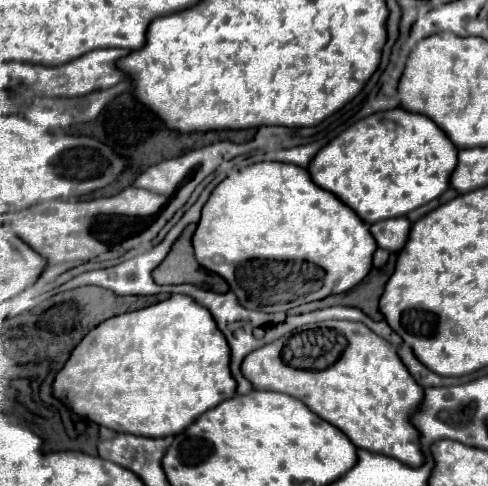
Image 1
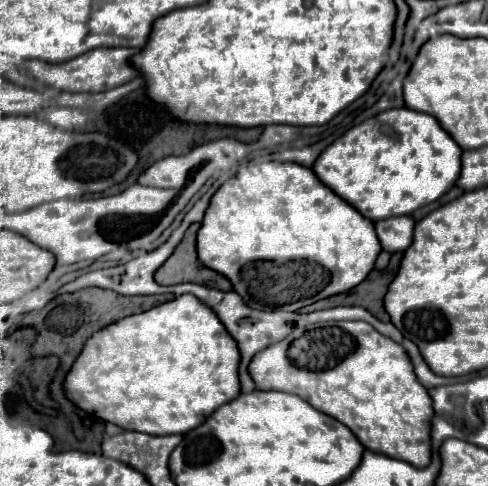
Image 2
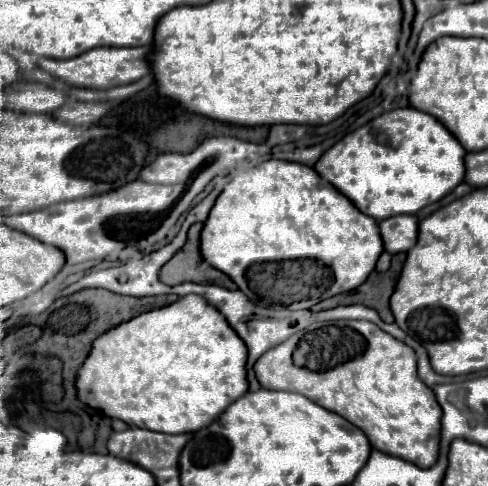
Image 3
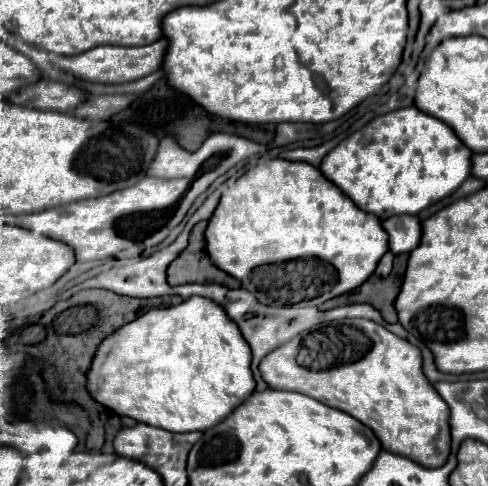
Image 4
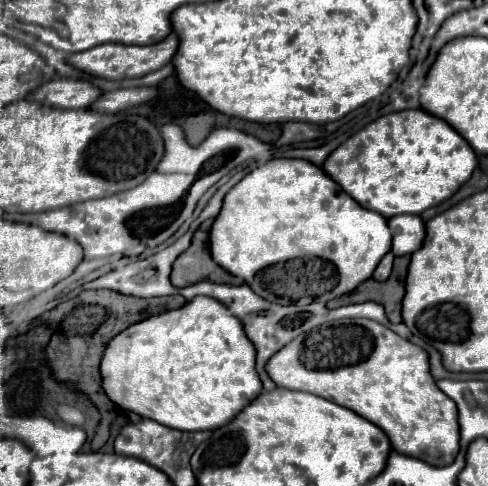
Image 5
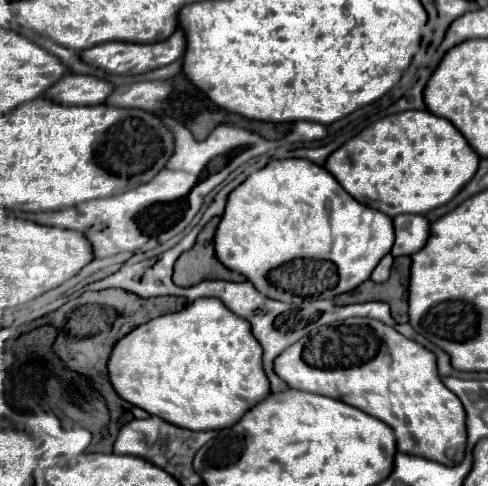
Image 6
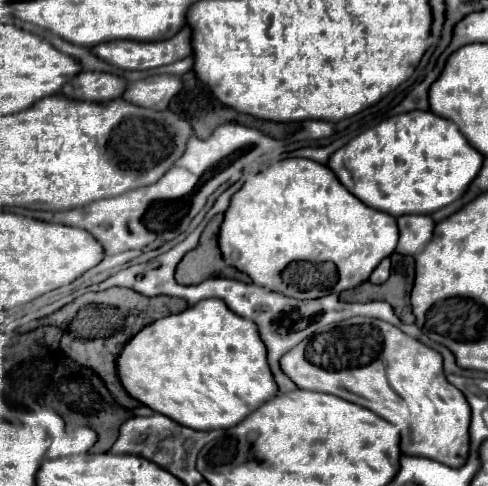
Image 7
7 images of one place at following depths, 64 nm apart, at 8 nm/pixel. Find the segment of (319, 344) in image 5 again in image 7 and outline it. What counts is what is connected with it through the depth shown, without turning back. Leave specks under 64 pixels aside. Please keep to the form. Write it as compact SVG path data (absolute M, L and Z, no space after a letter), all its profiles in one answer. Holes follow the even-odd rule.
M362 316L348 318L328 332L302 340L296 348L292 348L292 352L282 356L280 366L298 388L340 396L396 424L400 428L402 454L432 458L436 462L448 464L450 468L460 468L466 464L470 454L470 404L466 396L448 384L442 368L442 356L416 338L404 334L394 324Z

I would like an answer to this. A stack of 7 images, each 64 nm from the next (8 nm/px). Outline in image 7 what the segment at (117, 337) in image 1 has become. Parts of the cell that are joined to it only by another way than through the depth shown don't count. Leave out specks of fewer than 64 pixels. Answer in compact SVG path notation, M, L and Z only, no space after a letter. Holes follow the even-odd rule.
M218 298L160 318L138 332L120 354L118 374L130 396L196 430L230 428L278 394L256 324L236 316Z

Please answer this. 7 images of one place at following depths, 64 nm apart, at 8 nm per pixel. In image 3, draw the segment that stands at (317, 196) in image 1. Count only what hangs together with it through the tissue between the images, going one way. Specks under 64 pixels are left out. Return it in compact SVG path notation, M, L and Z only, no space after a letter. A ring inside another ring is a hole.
M268 160L268 162L262 162L254 168L250 168L248 172L236 176L232 182L228 182L222 190L222 194L218 196L204 228L202 228L202 234L200 234L200 248L202 248L202 256L204 260L218 268L220 272L228 274L236 284L238 288L254 300L254 304L260 304L260 306L290 306L294 302L310 302L310 308L326 298L332 298L336 294L344 294L344 292L350 292L354 288L358 288L366 278L368 274L374 270L380 254L384 252L384 242L382 242L382 236L380 236L380 228L378 228L378 222L372 218L372 216L366 216L362 214L344 194L340 194L332 184L328 184L314 168L306 166L306 164L296 164L296 162L286 162L286 160Z

